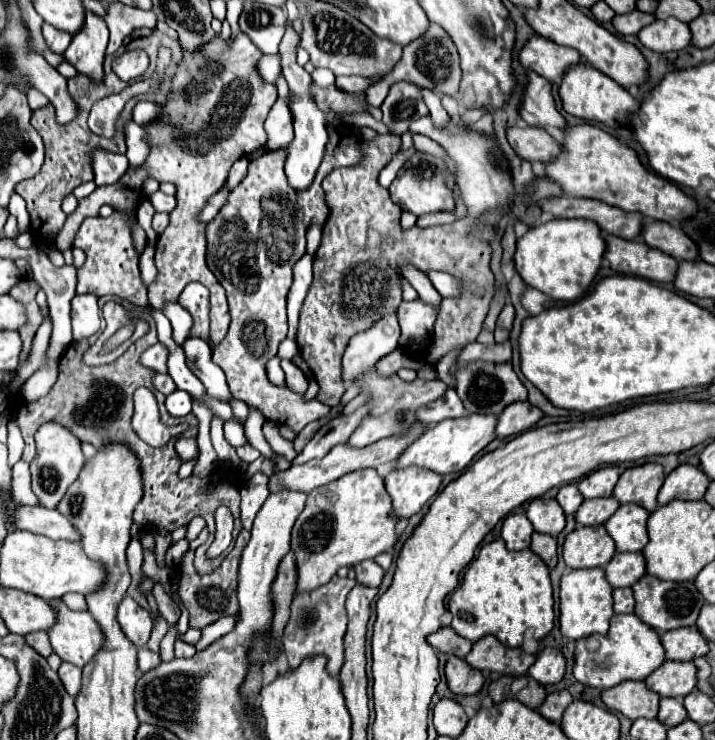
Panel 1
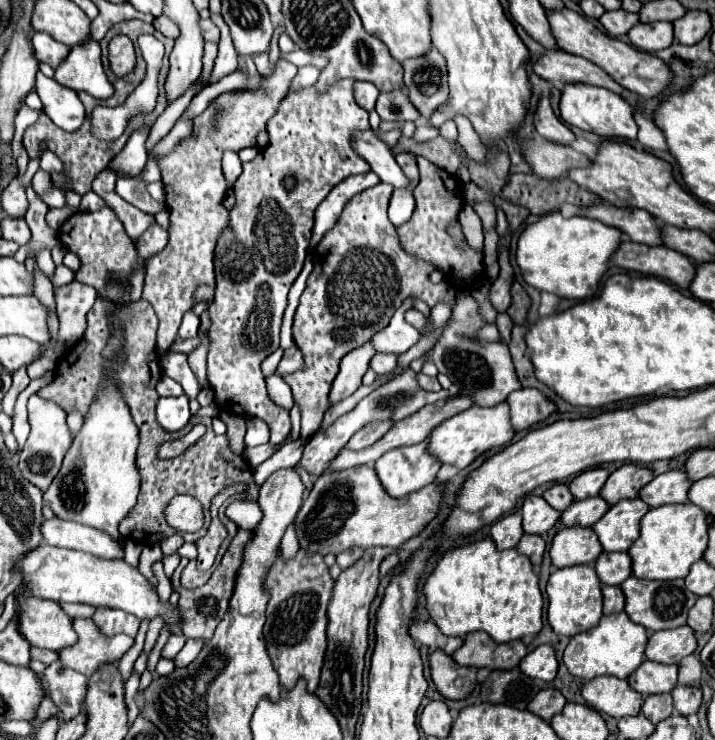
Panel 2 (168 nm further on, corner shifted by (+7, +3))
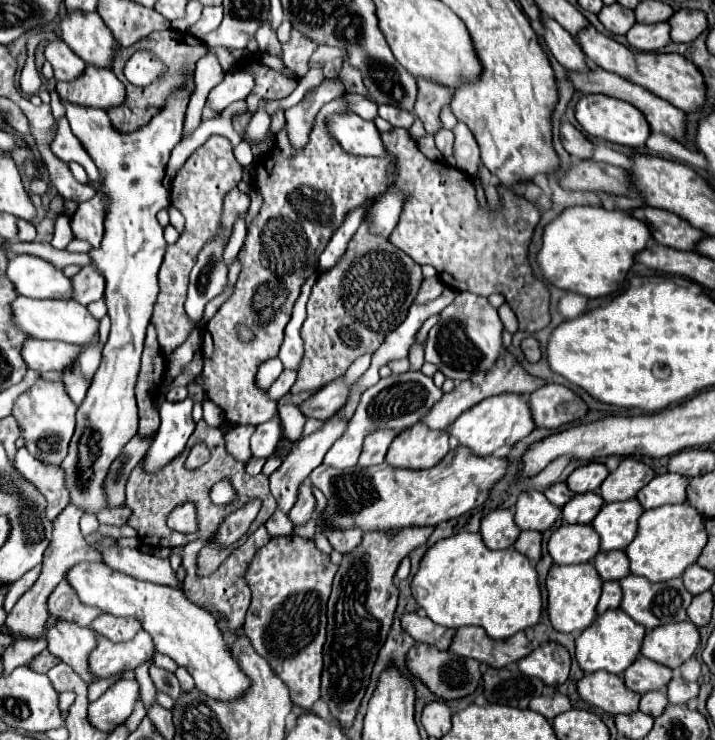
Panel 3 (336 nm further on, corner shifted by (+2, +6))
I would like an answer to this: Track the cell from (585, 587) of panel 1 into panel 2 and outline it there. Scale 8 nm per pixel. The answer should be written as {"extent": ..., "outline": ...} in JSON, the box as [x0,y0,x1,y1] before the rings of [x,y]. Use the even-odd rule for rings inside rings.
{"extent":[548,566,602,636],"outline":[[[570,566],[554,570],[550,574],[548,586],[548,622],[556,634],[576,636],[588,628],[594,628],[602,618],[602,592],[600,580],[592,566]]]}

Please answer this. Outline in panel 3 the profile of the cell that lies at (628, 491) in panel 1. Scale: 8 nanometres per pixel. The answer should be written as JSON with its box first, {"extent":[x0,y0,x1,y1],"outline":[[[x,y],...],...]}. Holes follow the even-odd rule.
{"extent":[599,459,655,503],"outline":[[[623,459],[615,471],[601,483],[599,491],[605,503],[613,501],[627,501],[637,495],[637,491],[647,485],[655,477],[655,471],[637,459]]]}

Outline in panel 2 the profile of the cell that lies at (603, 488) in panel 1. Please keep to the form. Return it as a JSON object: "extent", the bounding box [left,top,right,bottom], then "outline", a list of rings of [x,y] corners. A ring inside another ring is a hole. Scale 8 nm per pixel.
{"extent":[568,468,610,500],"outline":[[[590,468],[590,470],[584,470],[582,474],[578,474],[568,484],[568,488],[574,494],[574,498],[578,498],[578,500],[598,496],[604,482],[608,480],[608,476],[610,476],[610,472],[606,468]]]}

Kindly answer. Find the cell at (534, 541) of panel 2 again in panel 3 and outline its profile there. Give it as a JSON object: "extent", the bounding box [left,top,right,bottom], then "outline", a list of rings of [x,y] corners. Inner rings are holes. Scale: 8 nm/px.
{"extent":[513,531,541,565],"outline":[[[521,531],[513,547],[519,553],[527,555],[529,561],[535,565],[541,559],[541,533],[539,531]]]}

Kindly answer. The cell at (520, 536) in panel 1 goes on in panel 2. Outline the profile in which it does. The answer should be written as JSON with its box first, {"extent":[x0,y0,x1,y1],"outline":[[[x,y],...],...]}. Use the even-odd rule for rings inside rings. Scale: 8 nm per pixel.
{"extent":[490,512,524,550],"outline":[[[512,512],[512,514],[506,514],[506,516],[498,518],[498,520],[492,524],[490,534],[492,534],[492,538],[494,538],[498,550],[514,548],[514,546],[518,544],[518,540],[522,538],[522,534],[524,534],[520,514],[518,514],[518,512]]]}

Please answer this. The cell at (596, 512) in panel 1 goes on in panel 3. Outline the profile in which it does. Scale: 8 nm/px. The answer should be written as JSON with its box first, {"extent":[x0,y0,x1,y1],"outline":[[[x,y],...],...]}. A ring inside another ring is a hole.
{"extent":[563,493,603,523],"outline":[[[583,493],[573,495],[563,507],[563,521],[565,523],[591,523],[595,513],[603,507],[603,497],[599,493]]]}

